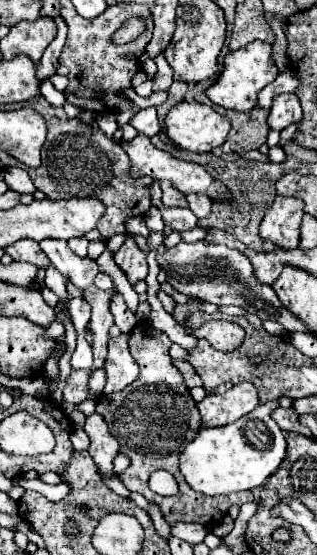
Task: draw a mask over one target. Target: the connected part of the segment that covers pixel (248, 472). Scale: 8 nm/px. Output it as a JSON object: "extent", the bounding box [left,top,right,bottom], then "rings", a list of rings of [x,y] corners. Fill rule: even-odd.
{"extent":[180,401,286,495],"rings":[[[276,401],[258,405],[234,423],[208,429],[202,427],[180,455],[180,473],[186,483],[204,495],[228,495],[232,491],[262,487],[286,455],[286,435],[270,417],[276,407],[274,403]]]}

